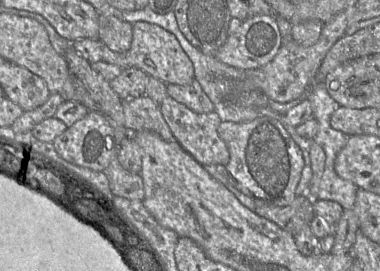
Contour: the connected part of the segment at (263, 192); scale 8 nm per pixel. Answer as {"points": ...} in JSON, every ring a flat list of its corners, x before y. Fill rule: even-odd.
{"points":[[260,116,243,123,222,121,218,134,229,150,230,159,225,167,234,187,253,200,274,206,286,206,294,200,304,158,301,148,283,124,282,117]]}

